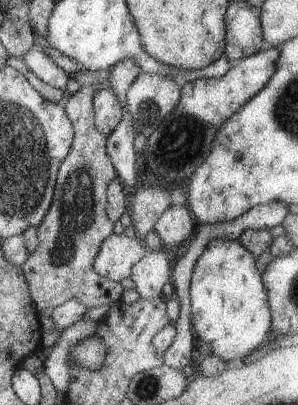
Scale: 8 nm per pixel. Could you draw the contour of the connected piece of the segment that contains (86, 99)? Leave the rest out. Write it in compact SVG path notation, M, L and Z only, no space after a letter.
M82 85L62 103L74 127L72 149L59 166L52 204L36 228L37 249L20 265L37 312L47 307L55 309L69 300L77 300L90 308L115 303L122 297L120 282L101 277L93 269L102 241L113 234L114 222L106 212L106 189L110 181L118 178L106 152L106 137L94 124L93 98L101 86Z

